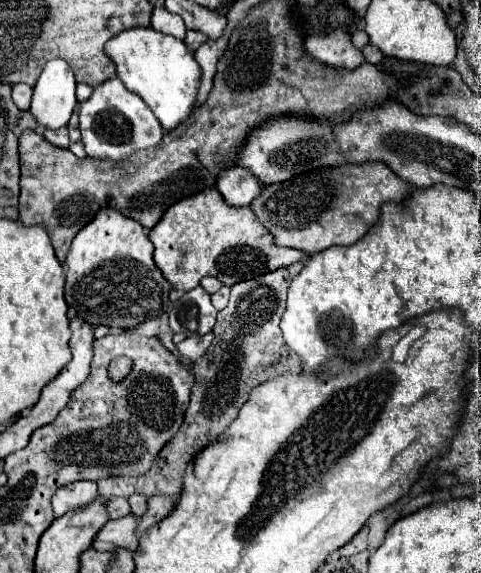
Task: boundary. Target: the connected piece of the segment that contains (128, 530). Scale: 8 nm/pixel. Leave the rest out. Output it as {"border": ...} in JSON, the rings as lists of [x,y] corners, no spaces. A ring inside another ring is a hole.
{"border":[[[123,516],[123,518],[117,518],[117,520],[109,520],[103,530],[99,530],[99,534],[95,536],[95,542],[93,542],[93,548],[95,550],[105,550],[105,552],[113,552],[115,548],[129,548],[129,550],[135,550],[137,548],[137,534],[135,534],[135,528],[137,528],[137,522],[139,518],[135,516]]]}

